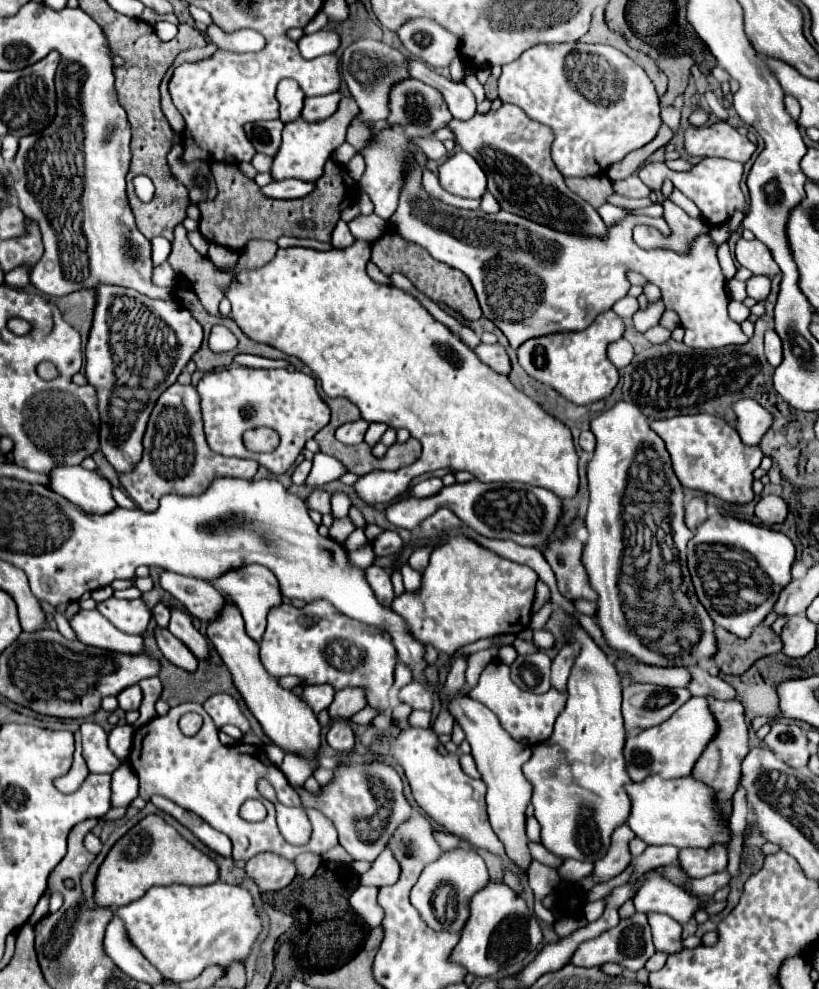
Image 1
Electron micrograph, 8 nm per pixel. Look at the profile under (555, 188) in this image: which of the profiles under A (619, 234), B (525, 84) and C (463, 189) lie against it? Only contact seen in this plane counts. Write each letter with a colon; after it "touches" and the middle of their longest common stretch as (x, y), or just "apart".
A: touches (554, 228)
B: touches (545, 125)
C: touches (479, 165)

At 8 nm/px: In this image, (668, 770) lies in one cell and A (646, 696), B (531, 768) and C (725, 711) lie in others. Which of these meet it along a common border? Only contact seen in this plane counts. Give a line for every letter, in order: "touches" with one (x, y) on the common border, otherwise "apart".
A: touches (662, 721)
B: touches (625, 758)
C: touches (711, 738)

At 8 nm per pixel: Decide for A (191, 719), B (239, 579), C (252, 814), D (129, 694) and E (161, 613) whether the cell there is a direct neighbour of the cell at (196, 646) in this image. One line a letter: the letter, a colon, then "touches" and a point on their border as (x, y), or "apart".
A: apart
B: apart
C: apart
D: apart
E: touches (169, 617)

